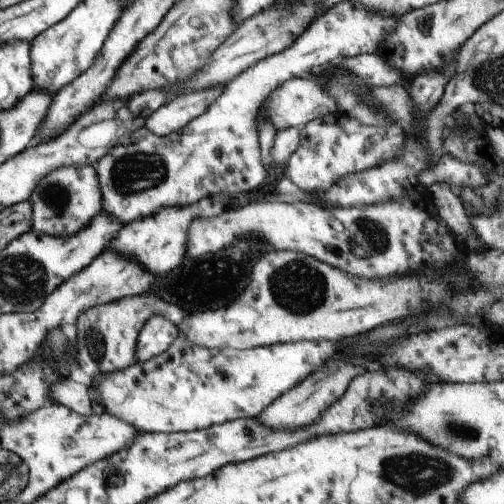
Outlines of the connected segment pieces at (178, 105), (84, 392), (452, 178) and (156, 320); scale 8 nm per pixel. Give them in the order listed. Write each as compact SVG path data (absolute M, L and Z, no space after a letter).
M220 84L214 88L210 86L208 90L194 90L178 94L157 108L146 120L144 127L158 136L178 132L194 118L204 114L208 106L216 102L216 98L224 92L224 88L226 86Z
M63 379L60 382L56 382L56 384L52 384L50 386L50 399L51 402L63 404L68 408L76 411L78 414L82 414L82 416L94 416L95 413L92 410L91 399L88 398L90 395L90 389L80 383L76 383L72 381L72 379Z
M443 151L440 162L432 170L422 170L416 176L416 182L421 189L432 186L434 182L442 182L460 193L460 190L466 186L472 186L472 188L484 186L488 182L488 176L484 176L481 166L458 162L456 158L448 156L448 153Z
M152 316L138 335L136 362L146 362L162 354L178 336L178 328L171 316Z

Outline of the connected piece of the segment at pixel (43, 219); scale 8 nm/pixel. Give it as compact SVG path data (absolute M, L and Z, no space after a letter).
M95 165L60 166L41 179L32 190L32 230L50 236L67 237L80 232L102 208L102 190Z

